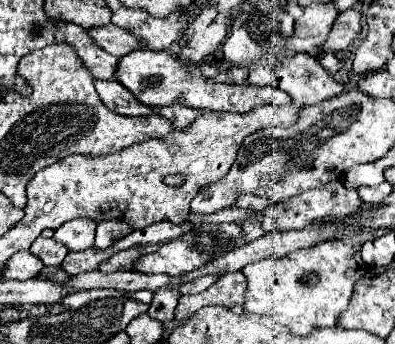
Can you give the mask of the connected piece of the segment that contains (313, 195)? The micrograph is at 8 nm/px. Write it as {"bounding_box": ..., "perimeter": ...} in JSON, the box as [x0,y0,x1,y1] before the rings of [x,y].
{"bounding_box":[234,181,360,247],"perimeter":[[[332,181],[332,183],[326,183],[318,189],[312,189],[312,191],[304,191],[300,195],[294,195],[292,199],[286,199],[282,201],[280,205],[270,205],[264,209],[264,215],[262,215],[262,223],[258,217],[248,217],[248,219],[242,219],[238,221],[238,225],[242,227],[242,233],[240,233],[240,239],[234,241],[236,247],[244,245],[244,243],[250,243],[258,237],[262,237],[264,233],[270,233],[270,231],[288,231],[288,229],[304,229],[308,227],[314,219],[320,219],[324,215],[336,215],[336,217],[346,217],[346,215],[352,215],[358,211],[360,207],[360,199],[358,199],[358,193],[356,189],[346,189],[342,181]]]}

